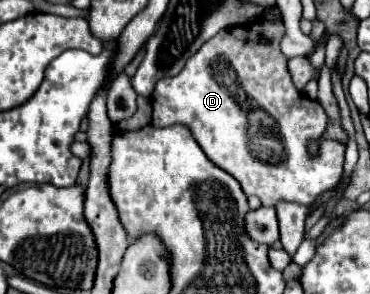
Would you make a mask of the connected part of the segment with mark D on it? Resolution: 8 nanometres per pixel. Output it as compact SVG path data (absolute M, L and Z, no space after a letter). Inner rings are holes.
M261 19L260 21L254 21L254 23L248 25L235 25L227 27L227 29L223 29L223 31L219 31L215 37L211 37L187 63L185 63L185 67L183 67L183 71L179 73L179 75L175 75L175 77L171 77L171 79L161 79L159 83L157 83L157 87L155 87L155 91L153 91L153 97L151 97L151 105L153 105L153 125L155 127L167 127L167 125L173 125L173 123L183 123L183 125L187 125L189 129L191 129L191 133L193 133L193 137L195 137L195 141L201 145L201 149L205 151L205 155L217 165L217 167L221 167L223 171L227 171L229 175L233 175L241 185L243 185L243 191L245 191L245 195L255 195L255 197L259 197L261 199L261 203L263 205L277 205L277 201L279 199L285 199L285 201L293 201L293 203L301 203L301 205L309 205L309 203L313 203L323 191L327 191L327 189L331 189L331 187L335 187L337 183L339 183L339 179L341 179L341 175L343 175L343 161L345 161L345 143L341 143L341 141L335 141L335 139L323 139L321 141L321 151L319 151L319 157L309 157L309 153L307 153L307 143L311 141L311 139L321 139L321 135L325 133L325 129L327 129L327 125L329 125L329 117L327 117L327 113L325 113L325 109L321 107L321 103L319 101L313 101L313 99L309 99L309 97L305 97L303 93L299 93L297 89L295 89L295 85L293 85L293 81L291 81L291 73L289 73L289 69L287 69L287 57L281 53L281 49L279 49L279 43L281 43L281 39L283 39L283 35L285 35L285 27L283 27L283 21L267 21L267 19Z

